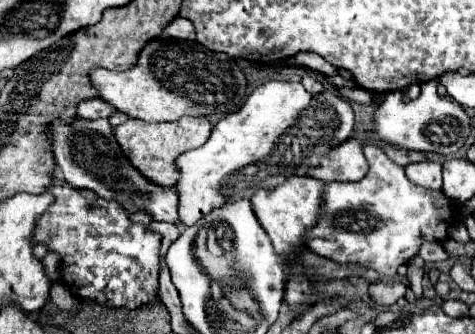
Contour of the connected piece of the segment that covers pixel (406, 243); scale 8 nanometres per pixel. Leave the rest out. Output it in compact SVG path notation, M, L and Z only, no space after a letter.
M365 146L365 158L369 162L369 174L359 182L331 182L325 186L323 212L315 228L307 232L307 248L333 262L347 264L359 262L379 274L393 276L399 264L407 264L423 242L443 242L449 238L449 228L457 222L455 202L445 196L443 190L425 190L407 180L405 170L395 164L381 148Z

